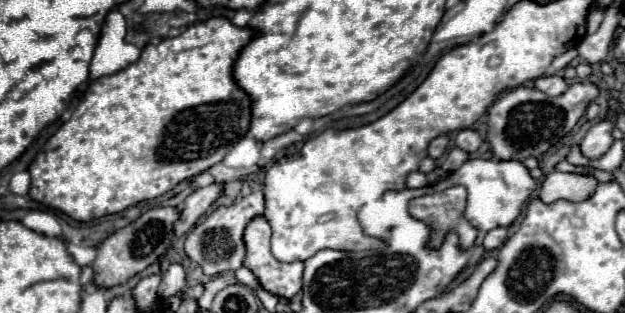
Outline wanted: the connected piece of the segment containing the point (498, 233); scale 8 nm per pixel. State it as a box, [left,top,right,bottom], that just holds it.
[484,228,508,252]

